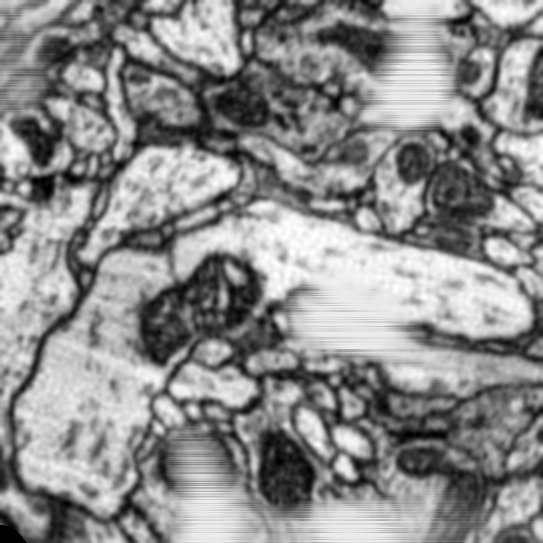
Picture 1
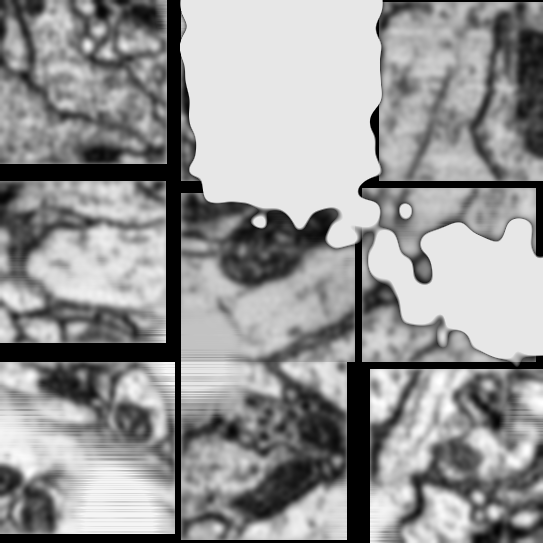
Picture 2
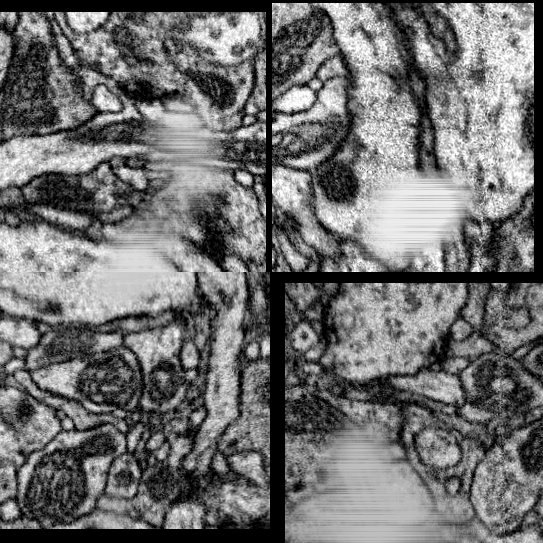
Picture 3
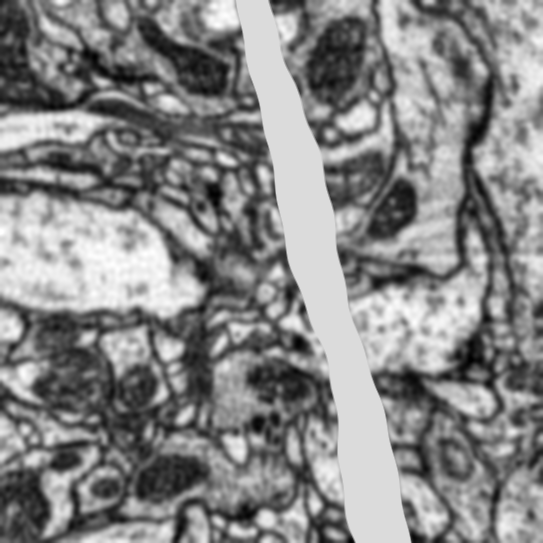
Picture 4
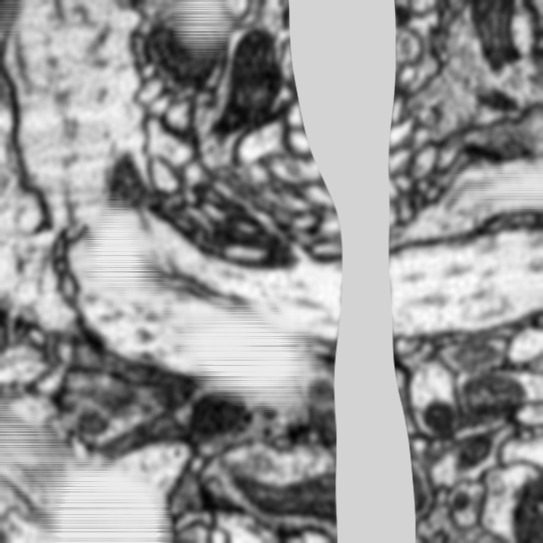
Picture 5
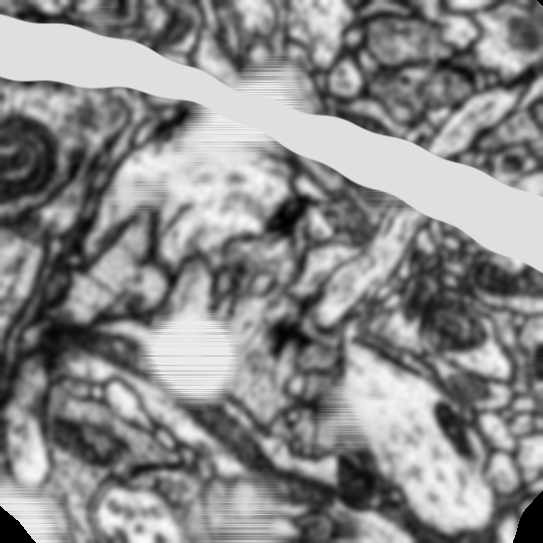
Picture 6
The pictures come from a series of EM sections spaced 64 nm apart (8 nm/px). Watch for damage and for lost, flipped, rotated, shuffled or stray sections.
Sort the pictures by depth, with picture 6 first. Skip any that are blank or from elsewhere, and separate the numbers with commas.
6, 3, 4, 1, 5, 2

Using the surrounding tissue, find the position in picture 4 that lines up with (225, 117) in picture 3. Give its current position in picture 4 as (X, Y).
(210, 99)

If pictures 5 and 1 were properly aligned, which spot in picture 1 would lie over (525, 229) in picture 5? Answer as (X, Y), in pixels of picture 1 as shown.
(460, 330)

